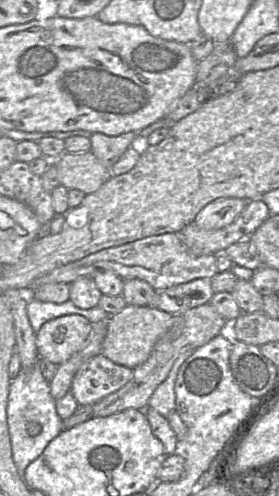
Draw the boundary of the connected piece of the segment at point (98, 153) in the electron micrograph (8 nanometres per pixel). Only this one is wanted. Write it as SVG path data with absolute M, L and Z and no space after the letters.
M127 132L119 136L107 136L92 133L90 137L91 152L106 168L110 169L132 145L137 133Z

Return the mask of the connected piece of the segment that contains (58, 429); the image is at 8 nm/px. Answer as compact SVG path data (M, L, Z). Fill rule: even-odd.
M38 363L30 368L21 368L17 377L11 380L6 409L7 423L13 461L20 476L63 431L63 419L57 414L55 401L50 393L49 382L43 377Z

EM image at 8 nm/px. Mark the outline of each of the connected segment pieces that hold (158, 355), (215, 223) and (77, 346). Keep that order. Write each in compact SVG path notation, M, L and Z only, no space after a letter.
M209 303L173 315L171 326L158 339L148 359L135 369L133 376L121 389L93 405L95 418L107 417L127 409L141 409L147 406L156 388L166 379L179 354L187 349L198 349L221 333L227 333L229 323Z
M219 198L201 209L194 223L205 230L216 230L231 224L244 210L246 200L239 198Z
M78 314L64 315L44 323L36 333L38 356L60 365L81 350L92 323Z

